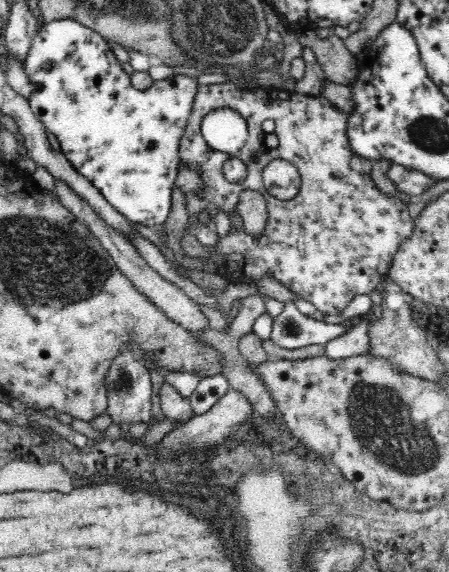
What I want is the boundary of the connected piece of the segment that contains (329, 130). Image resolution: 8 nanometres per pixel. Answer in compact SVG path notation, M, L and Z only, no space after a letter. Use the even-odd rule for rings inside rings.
M231 82L219 84L203 83L199 86L199 92L195 96L193 112L189 116L185 134L179 144L180 159L185 160L191 167L203 169L203 181L205 190L201 192L201 199L211 201L215 206L221 206L228 214L231 214L238 205L238 198L242 190L256 190L263 194L269 211L265 234L259 240L253 240L243 230L227 235L219 240L215 249L220 251L211 259L213 262L221 262L220 274L226 274L234 283L253 281L261 275L273 275L283 283L297 297L314 304L314 311L319 311L324 316L339 316L351 304L355 296L368 296L379 288L379 284L385 281L389 275L389 268L393 262L394 254L399 250L401 242L409 240L415 230L415 219L409 215L407 203L398 196L385 197L373 187L369 175L361 177L349 167L349 160L354 155L349 147L346 137L348 114L335 108L327 99L321 96L311 96L286 91L275 86L261 86L257 89L241 89ZM218 108L231 108L247 121L249 132L248 141L235 158L243 160L247 165L247 180L243 184L231 184L223 176L222 166L227 158L233 156L225 152L218 152L211 148L200 129L202 118L212 110ZM263 120L273 120L277 136L277 146L267 149L261 142L261 136L265 134L261 124ZM281 159L293 162L301 173L301 192L293 200L279 200L265 188L262 181L262 170L271 160Z

